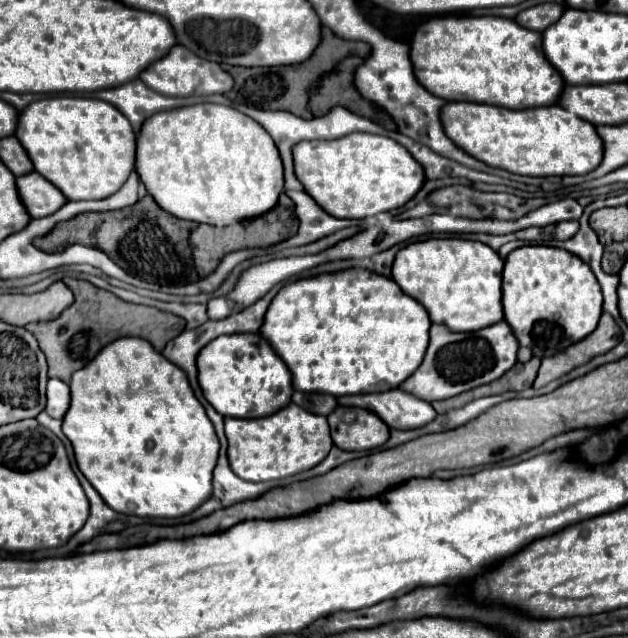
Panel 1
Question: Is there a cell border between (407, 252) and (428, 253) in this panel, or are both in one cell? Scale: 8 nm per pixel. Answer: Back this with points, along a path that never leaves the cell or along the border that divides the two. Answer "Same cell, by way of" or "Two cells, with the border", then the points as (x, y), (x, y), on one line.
Same cell, by way of (415, 247)

